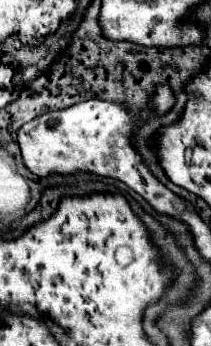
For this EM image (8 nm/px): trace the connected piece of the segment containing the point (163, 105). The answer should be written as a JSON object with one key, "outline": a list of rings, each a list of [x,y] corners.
{"outline":[[[157,86],[157,92],[153,96],[153,108],[155,108],[155,114],[163,114],[167,112],[171,106],[173,106],[173,96],[171,96],[171,90],[169,86]]]}

